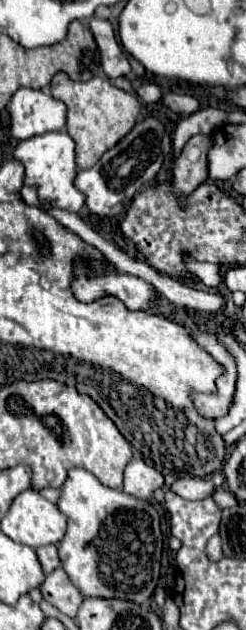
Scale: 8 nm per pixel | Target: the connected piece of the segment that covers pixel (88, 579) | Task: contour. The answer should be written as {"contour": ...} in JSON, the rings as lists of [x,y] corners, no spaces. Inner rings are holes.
{"contour":[[[72,468],[62,486],[58,508],[68,518],[68,532],[58,544],[62,568],[84,598],[126,598],[146,602],[160,578],[160,516],[150,502],[102,486],[94,474]]]}

